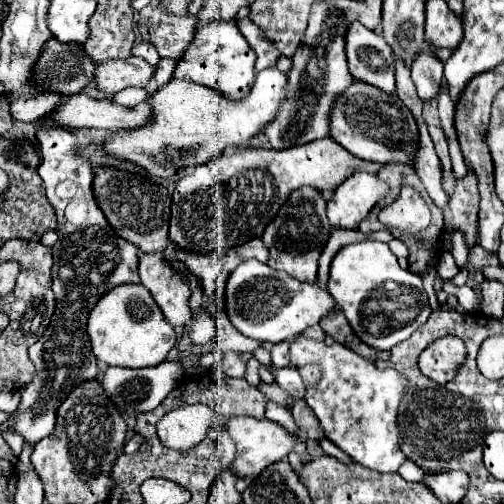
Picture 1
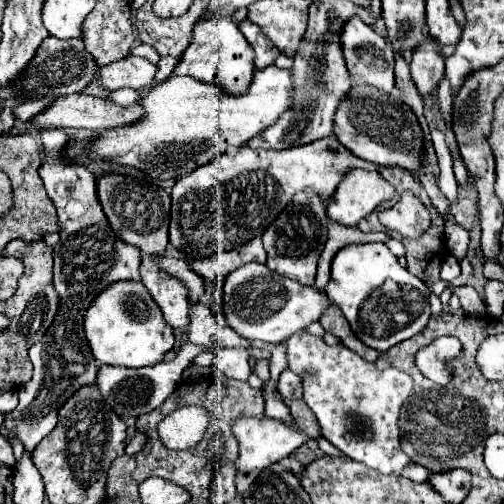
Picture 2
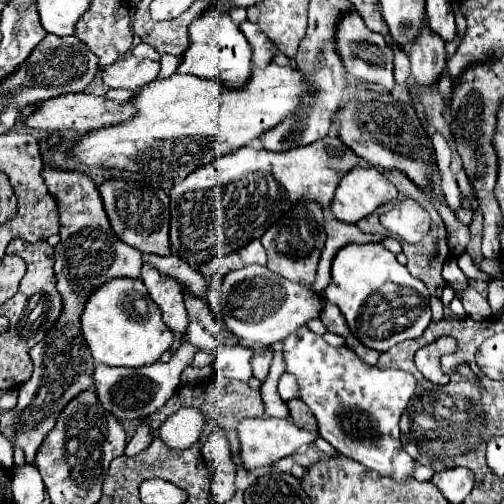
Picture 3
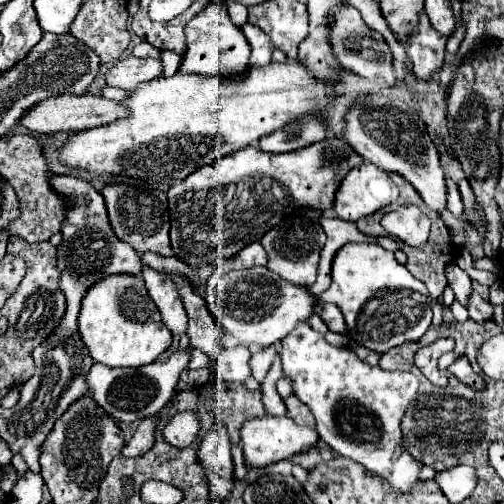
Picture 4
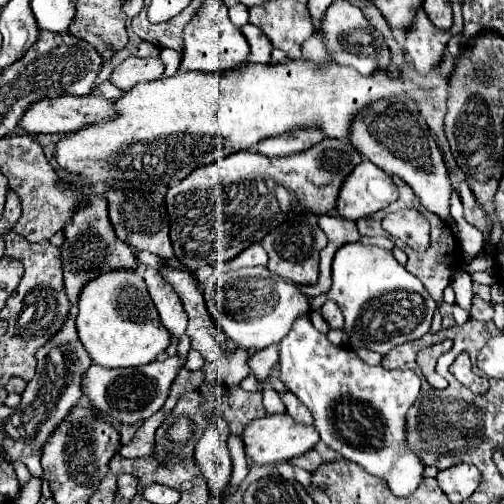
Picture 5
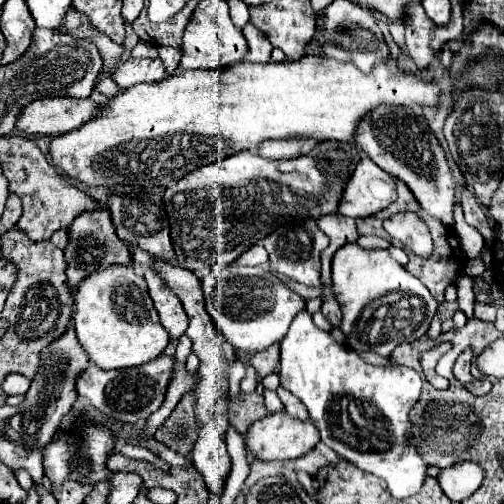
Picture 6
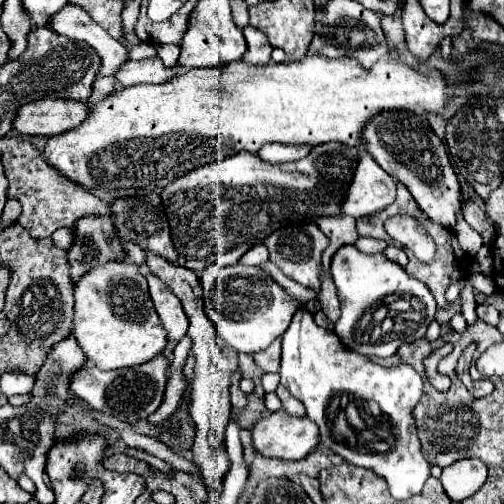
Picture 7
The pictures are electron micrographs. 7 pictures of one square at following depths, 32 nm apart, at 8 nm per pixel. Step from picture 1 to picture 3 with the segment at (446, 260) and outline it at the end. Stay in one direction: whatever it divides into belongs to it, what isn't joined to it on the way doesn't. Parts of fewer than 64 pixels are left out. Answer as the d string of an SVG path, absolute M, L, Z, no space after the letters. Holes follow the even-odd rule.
M456 258L448 260L448 264L444 264L442 276L444 276L444 280L446 280L454 290L464 290L464 288L468 286L468 278L466 278L466 276L462 274L462 270L458 268Z

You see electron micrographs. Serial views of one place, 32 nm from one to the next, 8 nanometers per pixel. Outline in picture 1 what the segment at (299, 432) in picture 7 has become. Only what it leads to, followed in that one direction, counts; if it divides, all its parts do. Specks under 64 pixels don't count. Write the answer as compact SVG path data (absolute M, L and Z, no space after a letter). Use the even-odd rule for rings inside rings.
M234 416L226 422L226 432L228 436L234 440L236 444L236 458L230 464L230 470L238 476L238 478L254 478L258 476L266 466L284 460L288 456L288 452L300 444L300 438L290 436L282 426L278 426L276 422L270 420L256 420L250 416Z

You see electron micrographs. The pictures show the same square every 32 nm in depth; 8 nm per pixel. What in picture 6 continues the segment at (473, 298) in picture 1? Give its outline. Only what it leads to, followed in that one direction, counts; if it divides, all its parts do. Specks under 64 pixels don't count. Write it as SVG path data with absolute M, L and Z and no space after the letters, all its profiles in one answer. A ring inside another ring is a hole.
M476 302L476 308L474 308L474 316L484 320L484 322L494 322L496 318L496 308L492 304L484 304L484 302Z

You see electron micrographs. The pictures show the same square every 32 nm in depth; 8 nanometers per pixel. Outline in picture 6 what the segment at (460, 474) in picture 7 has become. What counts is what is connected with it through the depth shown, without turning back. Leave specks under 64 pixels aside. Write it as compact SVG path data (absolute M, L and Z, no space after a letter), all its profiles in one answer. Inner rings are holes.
M458 462L450 468L444 468L438 476L440 488L452 502L462 502L470 498L482 484L484 470L474 462Z

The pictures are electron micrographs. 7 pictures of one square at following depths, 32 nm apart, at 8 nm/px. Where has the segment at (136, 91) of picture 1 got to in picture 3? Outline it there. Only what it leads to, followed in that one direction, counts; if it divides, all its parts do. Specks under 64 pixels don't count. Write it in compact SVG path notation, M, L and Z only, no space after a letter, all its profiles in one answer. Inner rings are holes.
M108 90L108 94L106 94L108 100L114 100L118 104L128 104L128 102L132 102L134 96L136 96L134 90Z

